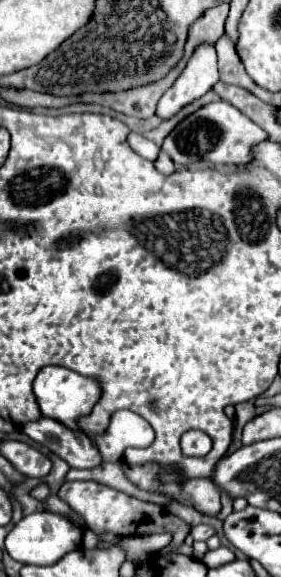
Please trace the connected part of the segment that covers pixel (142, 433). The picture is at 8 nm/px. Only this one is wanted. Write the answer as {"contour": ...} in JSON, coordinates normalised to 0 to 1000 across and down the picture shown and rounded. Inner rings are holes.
{"contour":[[[466,711],[413,712],[395,724],[388,744],[338,766],[374,801],[423,801],[452,775],[516,776],[552,759],[534,735]]]}

